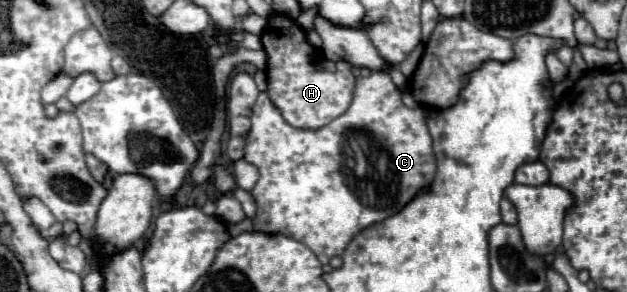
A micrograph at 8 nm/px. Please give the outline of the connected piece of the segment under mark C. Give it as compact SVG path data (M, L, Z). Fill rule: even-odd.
M372 71L370 77L358 77L356 93L348 111L322 129L296 129L288 125L268 95L260 93L252 107L252 129L244 149L244 159L254 163L260 171L260 179L252 189L258 207L256 217L252 219L256 231L292 237L308 245L318 261L326 265L330 257L342 255L352 237L362 229L392 217L418 193L428 191L432 177L436 175L436 157L432 151L432 137L424 123L426 111L416 109L404 117L404 113L398 115L402 107L404 103L398 87L392 83L390 75L382 71Z

